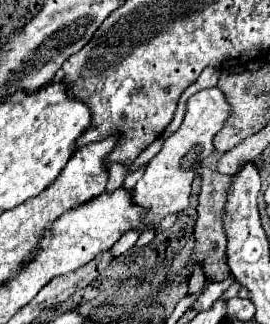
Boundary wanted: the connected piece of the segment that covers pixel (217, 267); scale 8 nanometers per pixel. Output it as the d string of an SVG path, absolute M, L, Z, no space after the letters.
M201 167L199 171L201 191L195 222L195 254L193 254L193 264L195 262L203 262L205 276L213 278L215 282L219 282L219 280L225 280L229 276L229 266L223 260L225 244L227 244L225 230L223 230L223 216L225 216L225 192L229 192L231 176L222 175L217 171L209 171L208 167Z

